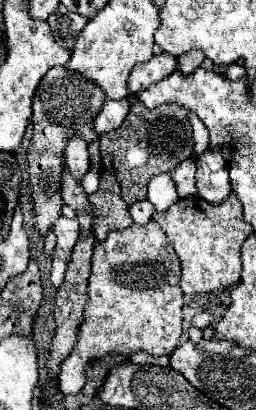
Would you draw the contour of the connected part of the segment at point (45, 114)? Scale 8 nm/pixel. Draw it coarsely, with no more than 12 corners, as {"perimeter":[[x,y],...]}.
{"perimeter":[[53,66],[33,96],[27,150],[35,228],[61,216],[65,148],[99,140],[105,92]]}

